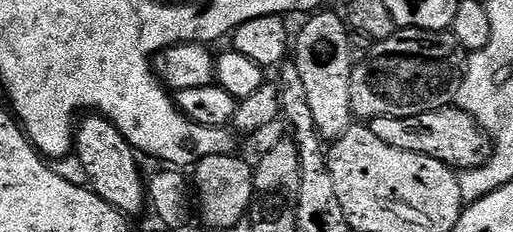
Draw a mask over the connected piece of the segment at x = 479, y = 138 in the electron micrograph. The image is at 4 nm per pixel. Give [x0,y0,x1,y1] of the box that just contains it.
[369,107,491,171]

